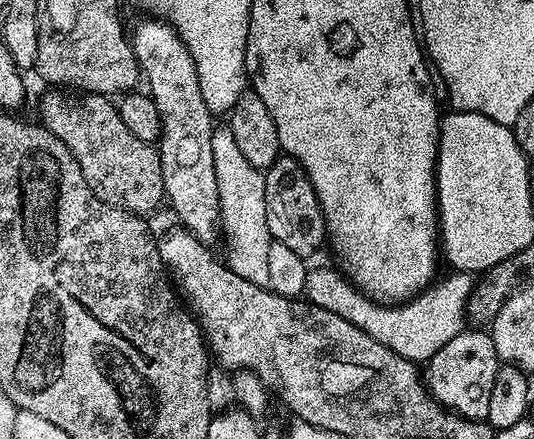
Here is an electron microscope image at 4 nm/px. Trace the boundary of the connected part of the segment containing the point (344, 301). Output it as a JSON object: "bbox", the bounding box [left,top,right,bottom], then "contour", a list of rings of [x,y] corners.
{"bbox":[308,267,475,363],"contour":[[[313,267],[308,270],[308,300],[327,311],[335,311],[335,315],[347,319],[347,323],[355,323],[355,327],[367,331],[375,343],[391,347],[391,351],[395,351],[395,355],[403,355],[403,359],[427,363],[435,351],[443,347],[443,343],[451,343],[451,339],[466,328],[469,297],[475,284],[472,272],[450,272],[450,277],[442,276],[409,301],[402,301],[400,305],[383,305],[366,297],[361,290],[354,289],[352,281],[333,269]]]}

